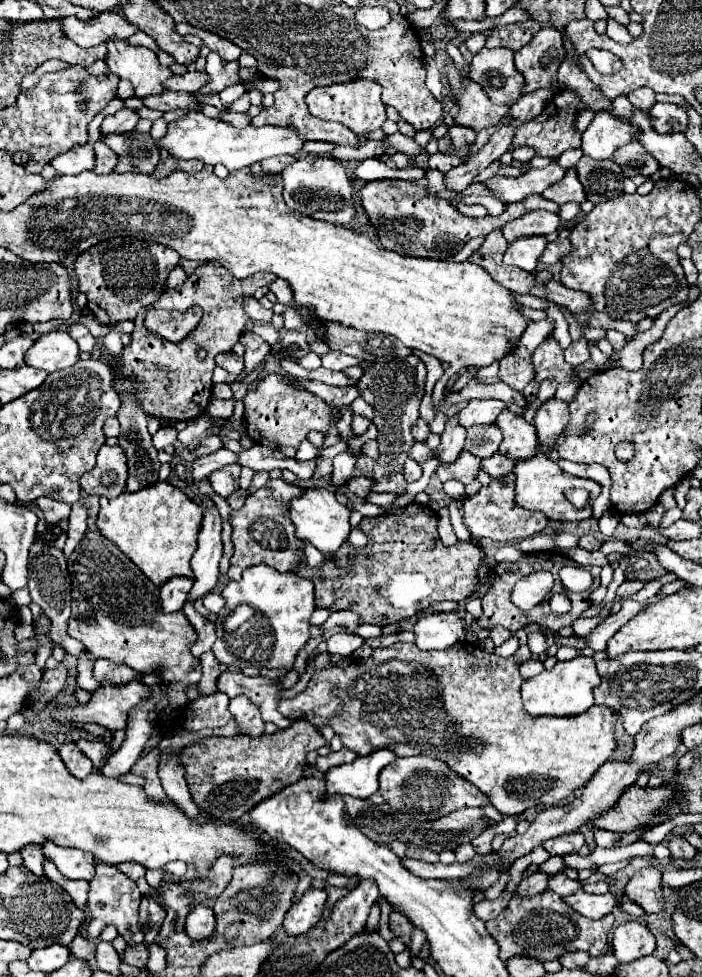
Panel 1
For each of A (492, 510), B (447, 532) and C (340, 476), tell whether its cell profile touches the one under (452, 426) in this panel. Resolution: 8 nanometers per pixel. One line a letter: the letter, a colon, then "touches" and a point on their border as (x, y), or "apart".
A: apart
B: apart
C: apart

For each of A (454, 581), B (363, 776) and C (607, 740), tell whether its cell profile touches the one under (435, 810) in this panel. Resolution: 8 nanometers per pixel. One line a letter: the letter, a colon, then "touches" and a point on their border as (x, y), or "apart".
A: apart
B: touches (381, 770)
C: touches (452, 772)

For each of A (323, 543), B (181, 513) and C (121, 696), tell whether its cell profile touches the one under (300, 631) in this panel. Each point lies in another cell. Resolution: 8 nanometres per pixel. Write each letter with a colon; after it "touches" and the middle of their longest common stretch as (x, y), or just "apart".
A: apart
B: apart
C: apart

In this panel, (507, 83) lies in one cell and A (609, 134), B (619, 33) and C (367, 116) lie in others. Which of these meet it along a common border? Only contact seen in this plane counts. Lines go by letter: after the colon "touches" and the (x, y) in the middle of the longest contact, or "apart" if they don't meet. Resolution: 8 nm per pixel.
A: apart
B: apart
C: apart

